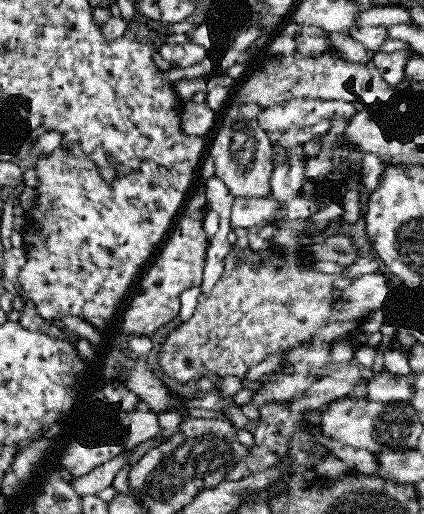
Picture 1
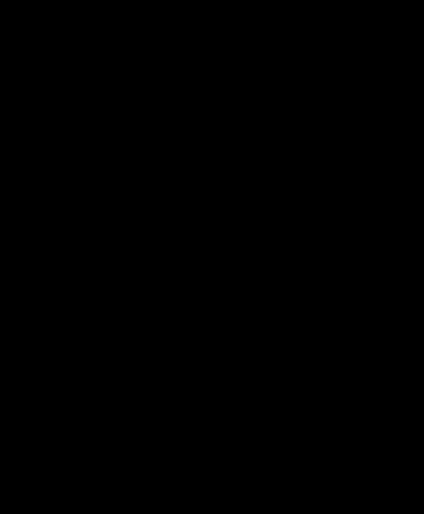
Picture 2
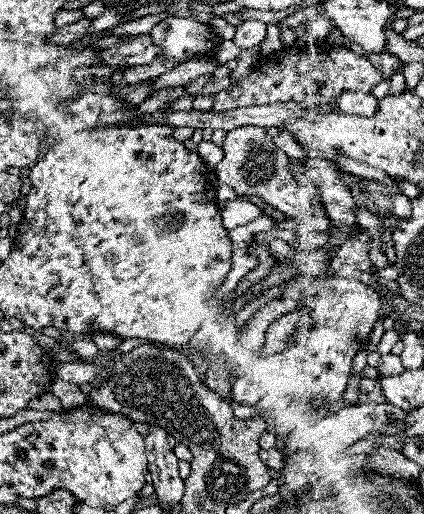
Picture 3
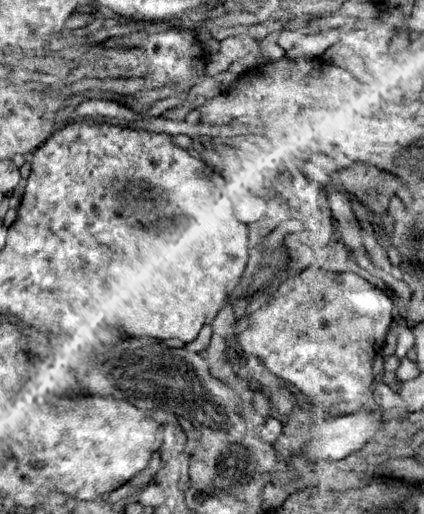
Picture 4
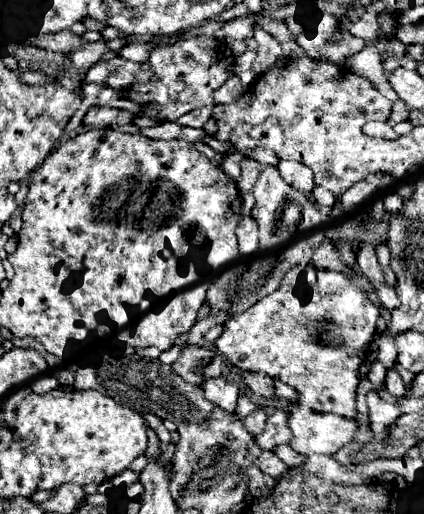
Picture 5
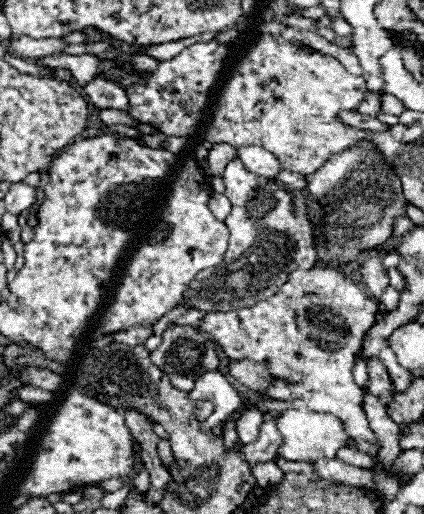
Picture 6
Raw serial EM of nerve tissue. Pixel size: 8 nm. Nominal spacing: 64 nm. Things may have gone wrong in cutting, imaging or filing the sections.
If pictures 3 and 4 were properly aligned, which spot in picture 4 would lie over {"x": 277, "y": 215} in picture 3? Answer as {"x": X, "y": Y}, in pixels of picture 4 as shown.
{"x": 292, "y": 211}

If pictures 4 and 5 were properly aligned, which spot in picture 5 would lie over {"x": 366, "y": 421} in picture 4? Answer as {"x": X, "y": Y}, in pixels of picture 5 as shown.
{"x": 352, "y": 421}

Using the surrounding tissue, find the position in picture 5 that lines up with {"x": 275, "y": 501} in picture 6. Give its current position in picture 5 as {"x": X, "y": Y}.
{"x": 280, "y": 495}

